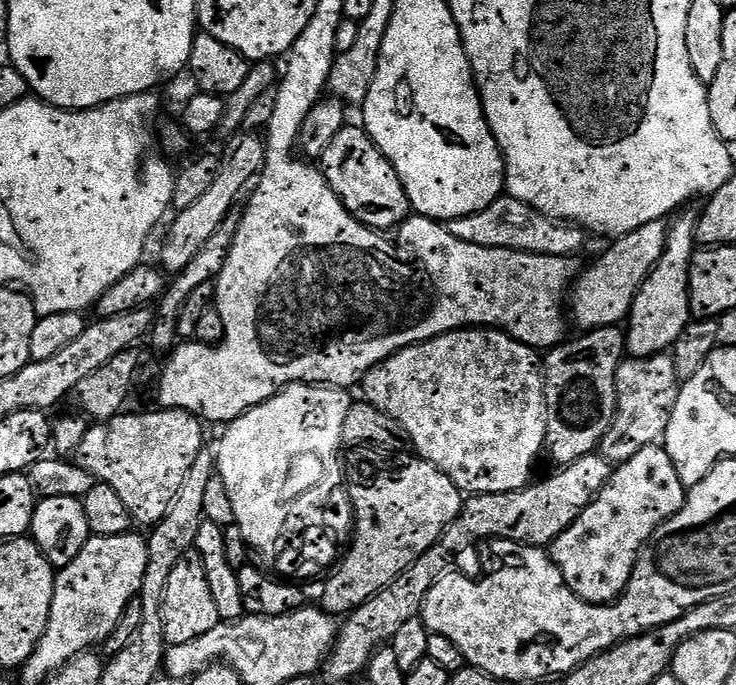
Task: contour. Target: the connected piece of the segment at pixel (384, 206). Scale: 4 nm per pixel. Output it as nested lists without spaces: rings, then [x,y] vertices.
[[[344,127],[326,146],[323,156],[318,161],[328,185],[338,194],[342,206],[358,222],[362,222],[367,228],[374,228],[384,234],[387,228],[399,229],[410,215],[408,195],[400,181],[400,175],[394,170],[394,166],[380,152],[374,141],[368,137],[363,127]]]

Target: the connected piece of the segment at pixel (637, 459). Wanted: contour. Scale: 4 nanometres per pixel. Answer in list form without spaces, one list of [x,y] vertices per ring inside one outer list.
[[[659,443],[646,446],[634,454],[625,464],[619,465],[606,482],[606,486],[582,510],[582,514],[568,527],[558,539],[550,545],[552,561],[558,566],[566,586],[591,604],[610,604],[616,597],[623,596],[624,588],[630,582],[632,571],[640,558],[644,545],[678,510],[682,510],[686,489],[682,478],[678,478],[678,470],[674,470],[674,462],[670,454]]]

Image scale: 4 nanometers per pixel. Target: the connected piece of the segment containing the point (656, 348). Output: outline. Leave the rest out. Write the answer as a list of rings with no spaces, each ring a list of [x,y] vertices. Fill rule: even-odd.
[[[681,211],[671,221],[666,238],[666,250],[662,250],[662,258],[658,258],[658,262],[652,268],[652,273],[642,282],[640,293],[634,298],[632,309],[628,312],[626,352],[633,360],[665,355],[676,347],[678,338],[682,338],[682,334],[693,319],[690,270],[692,255],[698,251],[696,243],[698,216],[695,211],[693,213],[688,211]]]

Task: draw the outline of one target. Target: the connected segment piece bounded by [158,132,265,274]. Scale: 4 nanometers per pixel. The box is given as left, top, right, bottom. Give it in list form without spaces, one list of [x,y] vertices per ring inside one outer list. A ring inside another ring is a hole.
[[[240,132],[233,135],[224,152],[220,154],[219,174],[214,180],[214,185],[194,206],[186,206],[186,210],[176,212],[171,217],[172,225],[164,236],[164,245],[160,248],[159,267],[165,273],[175,274],[186,270],[190,261],[202,251],[202,246],[214,238],[214,230],[222,226],[224,219],[237,207],[236,199],[239,198],[246,184],[249,184],[259,175],[265,162],[265,141],[252,132]]]

